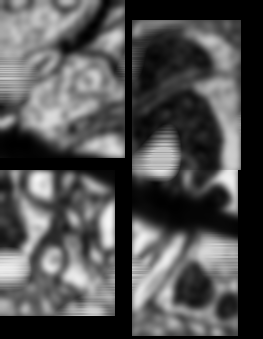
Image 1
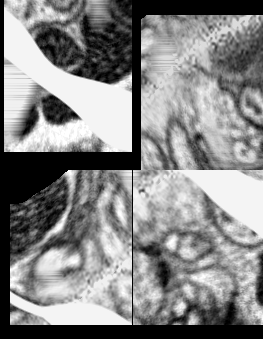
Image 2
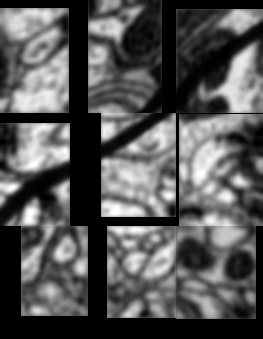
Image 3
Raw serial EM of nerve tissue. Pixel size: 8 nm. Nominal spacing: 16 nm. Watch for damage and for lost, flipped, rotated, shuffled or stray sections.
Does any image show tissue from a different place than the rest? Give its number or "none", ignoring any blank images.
none

